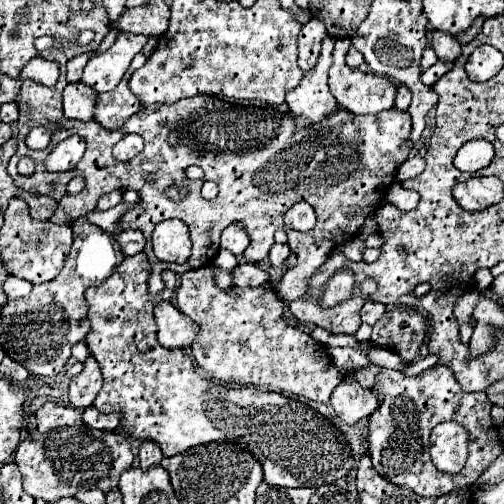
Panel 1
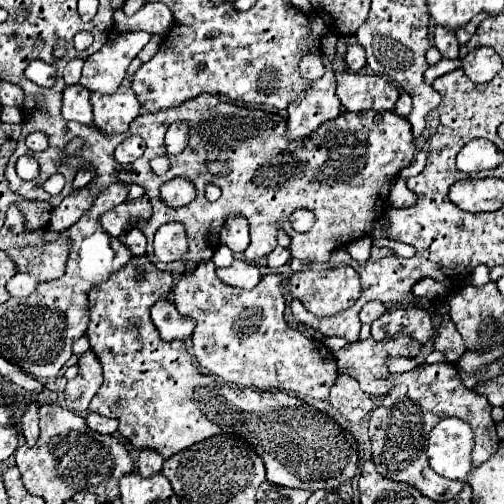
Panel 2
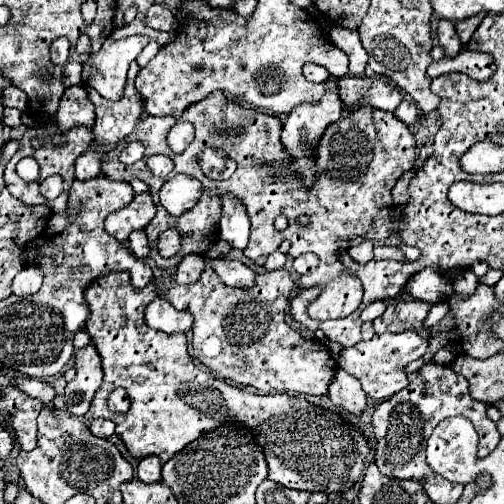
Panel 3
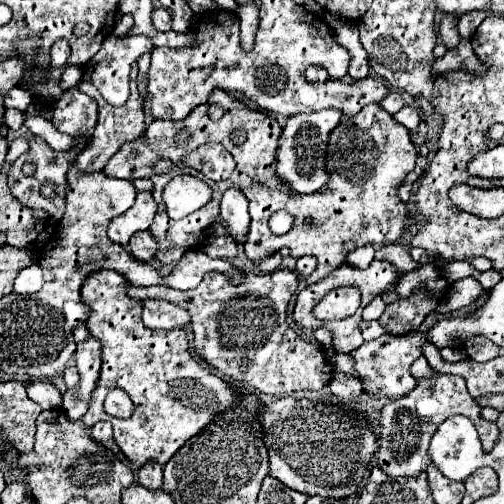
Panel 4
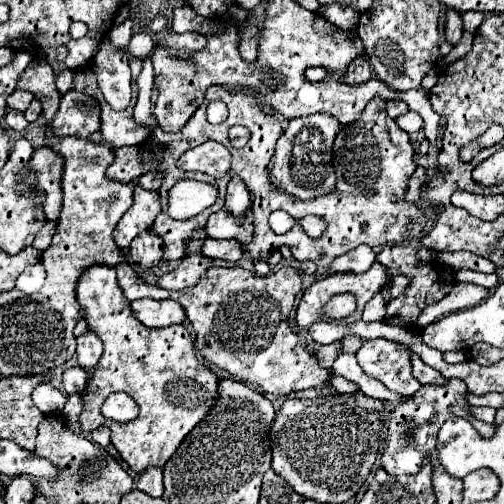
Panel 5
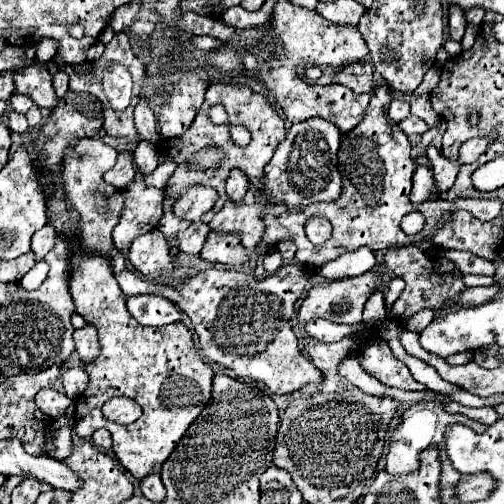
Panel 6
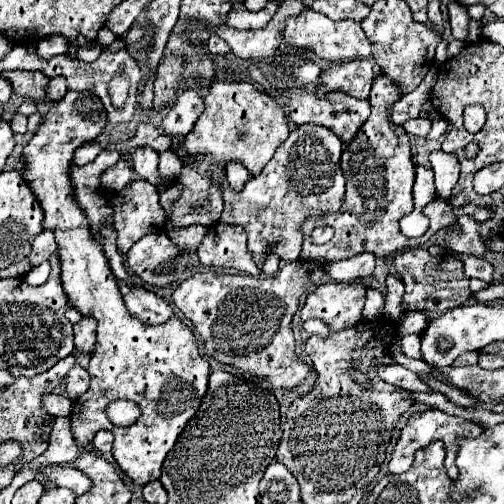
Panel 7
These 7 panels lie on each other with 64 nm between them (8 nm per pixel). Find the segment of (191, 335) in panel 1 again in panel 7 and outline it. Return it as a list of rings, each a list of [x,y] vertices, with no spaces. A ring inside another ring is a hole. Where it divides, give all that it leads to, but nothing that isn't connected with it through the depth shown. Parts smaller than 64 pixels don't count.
[[[120,284],[122,296],[124,296],[124,304],[130,310],[130,314],[144,322],[144,324],[164,324],[166,320],[170,320],[174,316],[174,310],[170,304],[164,302],[162,296],[154,294],[152,290],[144,290],[144,288],[128,288],[126,284]]]

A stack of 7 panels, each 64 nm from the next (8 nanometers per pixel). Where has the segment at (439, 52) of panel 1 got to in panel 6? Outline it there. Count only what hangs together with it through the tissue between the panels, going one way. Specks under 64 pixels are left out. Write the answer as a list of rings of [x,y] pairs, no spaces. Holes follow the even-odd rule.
[[[452,8],[448,10],[448,28],[450,28],[450,38],[452,40],[462,40],[464,36],[464,28],[466,28],[466,18],[464,18],[464,10],[462,8]]]

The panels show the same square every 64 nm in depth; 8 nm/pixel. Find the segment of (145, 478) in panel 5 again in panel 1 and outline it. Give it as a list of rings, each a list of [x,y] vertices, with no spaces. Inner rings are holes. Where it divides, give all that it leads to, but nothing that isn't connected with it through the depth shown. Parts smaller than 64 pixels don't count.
[[[142,442],[138,456],[140,456],[140,466],[142,468],[150,468],[164,458],[164,454],[162,454],[162,450],[156,442]]]

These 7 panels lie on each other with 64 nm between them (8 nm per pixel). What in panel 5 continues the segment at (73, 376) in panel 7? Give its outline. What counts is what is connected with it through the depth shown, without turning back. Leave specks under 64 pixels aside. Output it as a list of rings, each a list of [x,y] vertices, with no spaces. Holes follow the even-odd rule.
[[[66,368],[64,374],[62,374],[62,384],[64,384],[64,390],[66,394],[72,394],[72,392],[78,392],[86,386],[86,372],[82,368]]]

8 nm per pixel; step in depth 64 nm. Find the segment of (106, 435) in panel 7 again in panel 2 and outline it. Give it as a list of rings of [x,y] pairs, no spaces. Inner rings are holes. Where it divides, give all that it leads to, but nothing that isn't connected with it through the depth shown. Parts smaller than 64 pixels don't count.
[[[88,412],[86,424],[88,424],[88,428],[92,428],[100,434],[114,434],[118,430],[118,420],[116,418],[106,418],[106,416],[100,416],[96,412]]]

